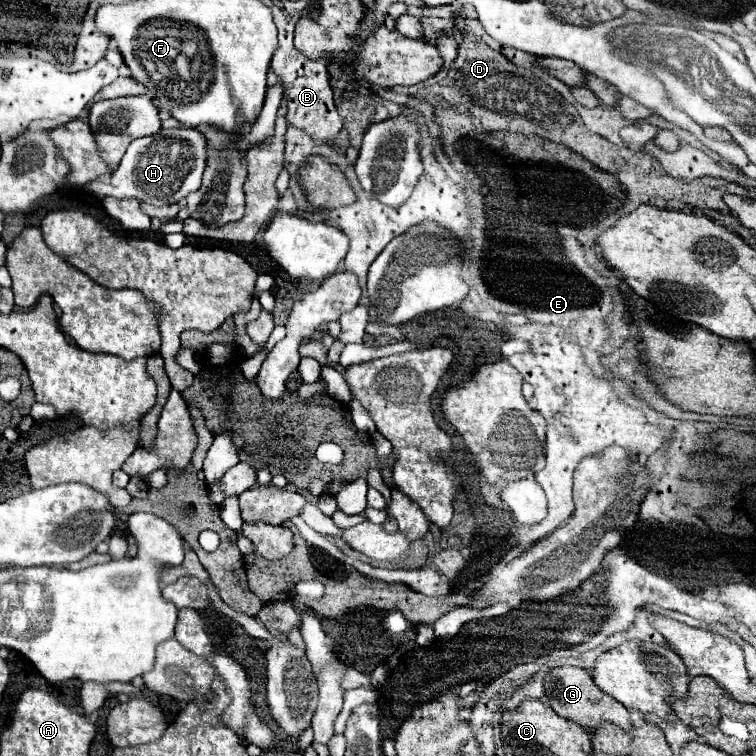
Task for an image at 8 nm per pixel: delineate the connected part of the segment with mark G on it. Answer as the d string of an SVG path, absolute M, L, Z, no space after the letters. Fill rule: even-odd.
M562 665L562 667L554 667L546 673L544 677L544 689L546 689L546 697L550 707L566 719L576 721L578 725L586 727L588 731L592 731L596 725L600 725L602 721L612 721L614 725L622 727L622 729L630 729L630 717L624 705L620 705L620 701L614 701L614 697L610 697L608 693L600 691L594 683L594 679L590 677L590 673L586 669L580 667L572 667L572 665Z

